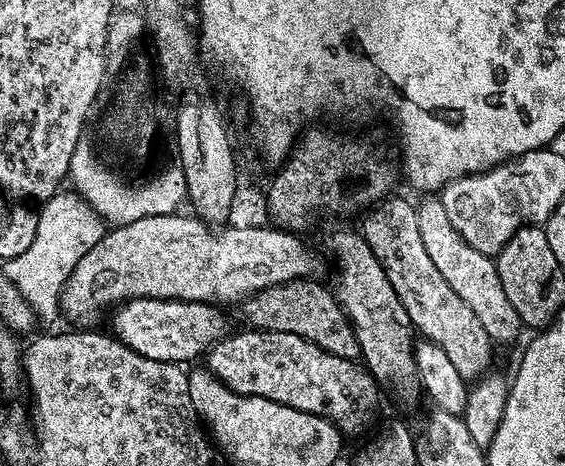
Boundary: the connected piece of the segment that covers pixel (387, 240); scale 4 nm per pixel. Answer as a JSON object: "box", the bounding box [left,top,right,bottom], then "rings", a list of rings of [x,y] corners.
{"box":[359,199,495,382],"rings":[[[382,199],[376,205],[377,220],[363,221],[359,231],[371,246],[375,258],[379,258],[387,274],[387,282],[395,286],[395,294],[399,294],[399,302],[403,302],[403,310],[407,310],[407,318],[411,318],[414,329],[447,353],[447,358],[463,379],[476,382],[490,371],[495,343],[483,330],[479,319],[475,318],[474,311],[451,290],[431,262],[419,234],[416,207],[405,200],[389,199]]]}

